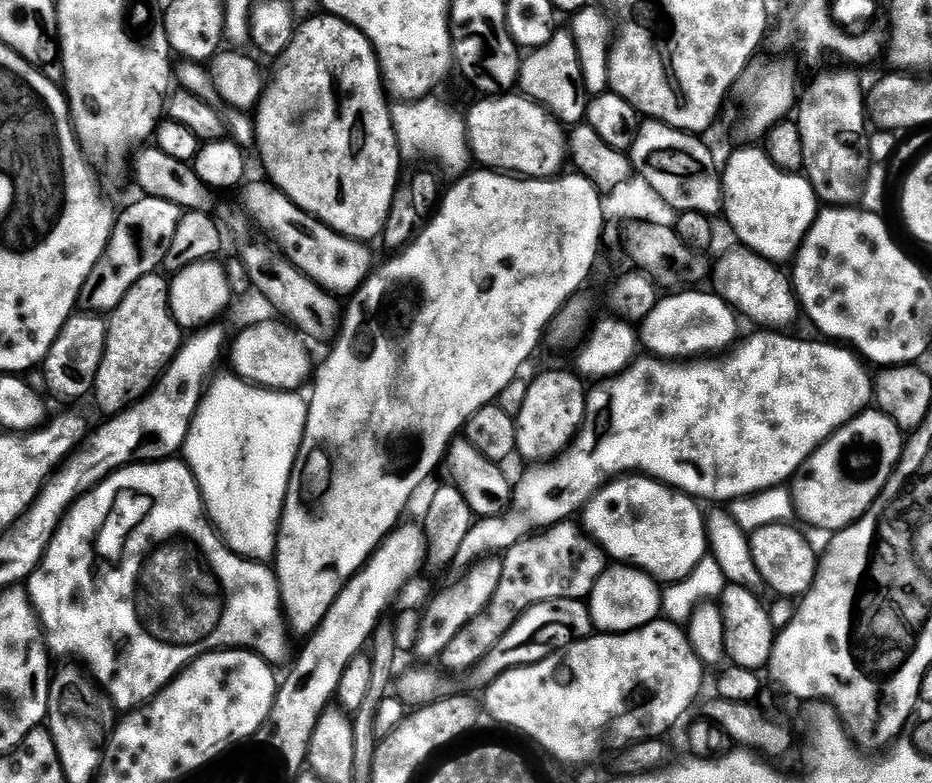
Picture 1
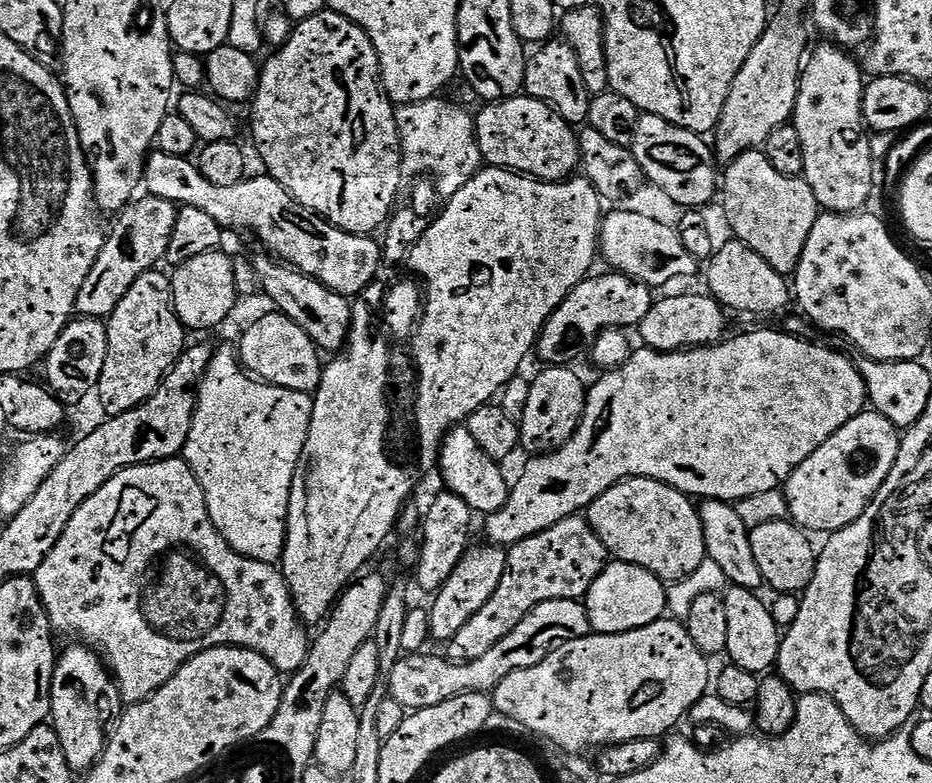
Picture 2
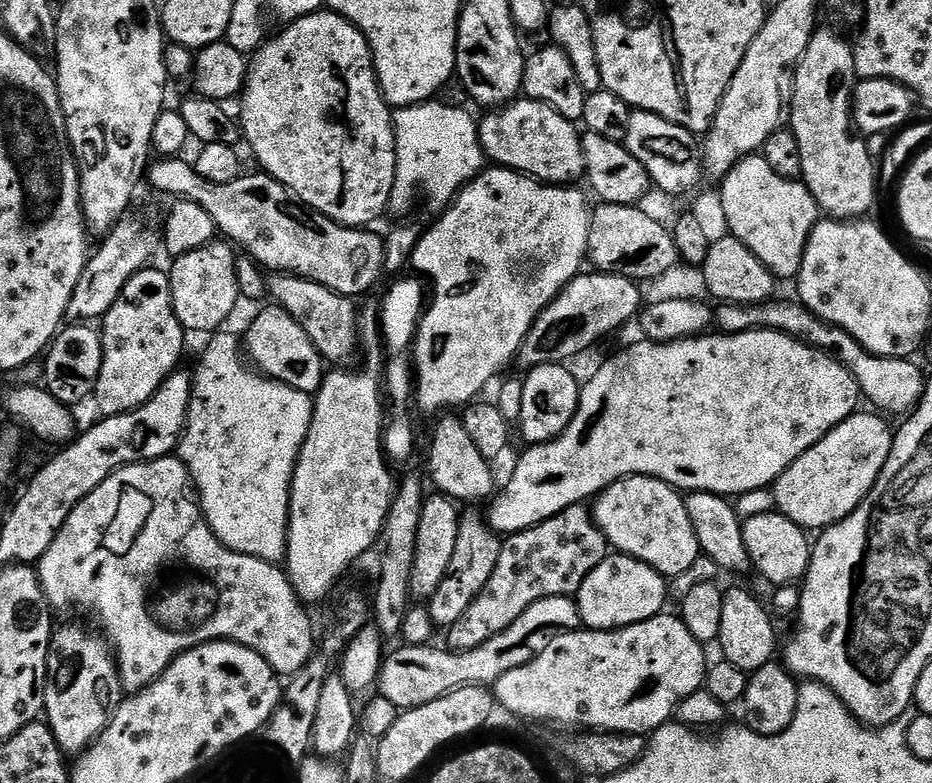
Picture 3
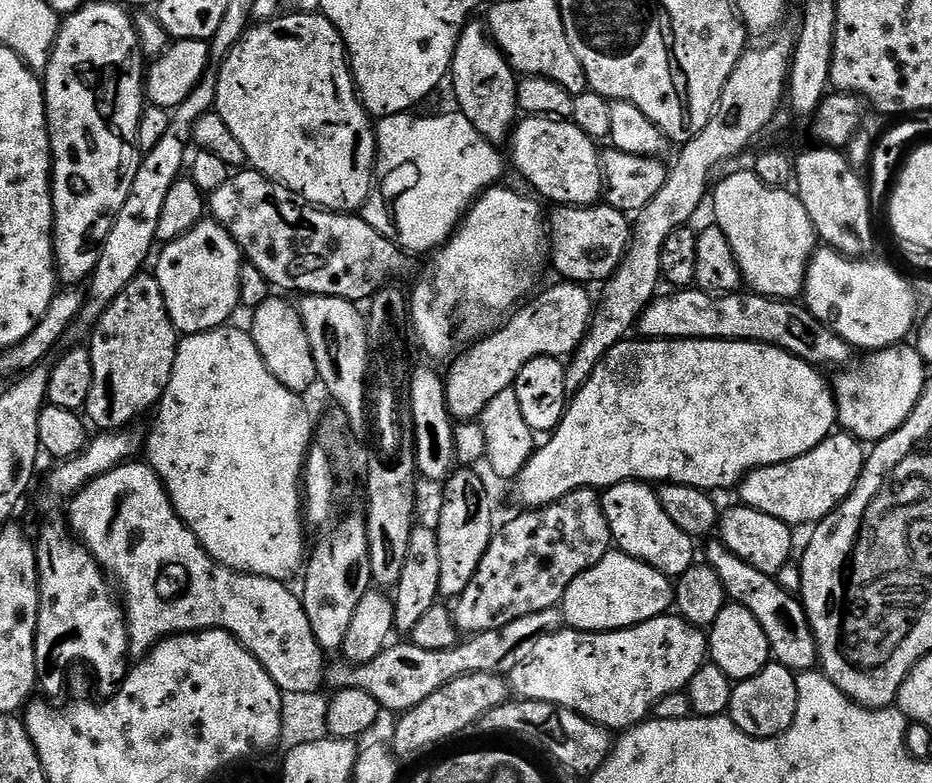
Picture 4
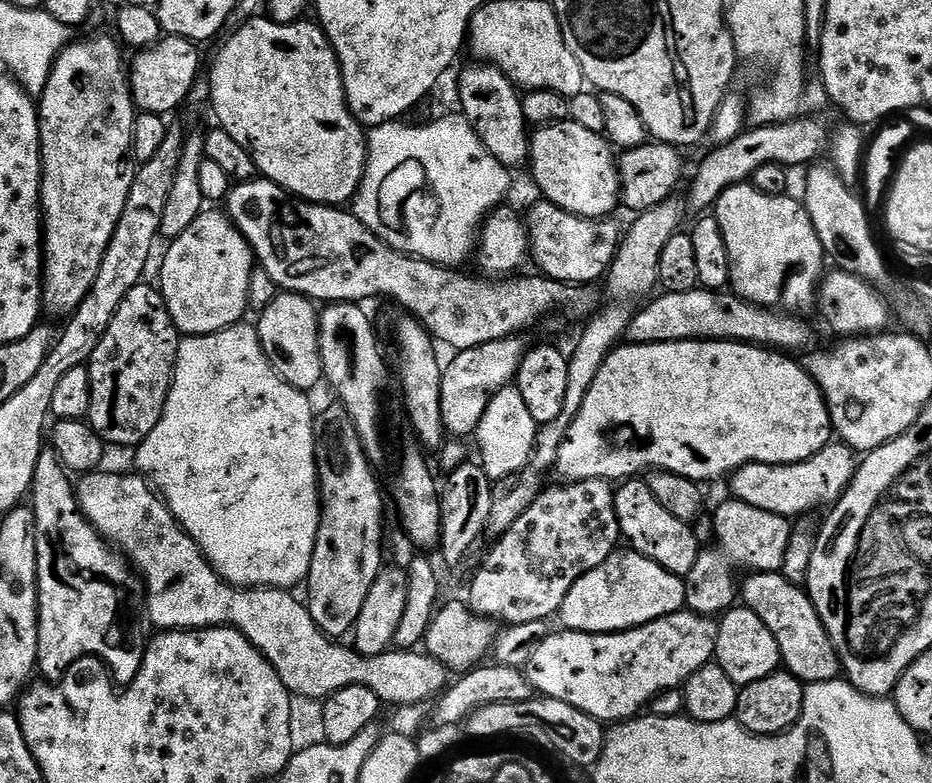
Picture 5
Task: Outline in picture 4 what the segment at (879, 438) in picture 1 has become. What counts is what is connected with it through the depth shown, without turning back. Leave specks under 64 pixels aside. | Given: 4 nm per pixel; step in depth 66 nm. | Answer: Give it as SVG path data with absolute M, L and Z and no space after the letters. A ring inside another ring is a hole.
M833 434L827 436L818 446L814 446L814 450L798 458L787 460L784 464L771 464L749 472L738 485L739 503L745 508L753 508L762 514L770 514L770 518L778 518L789 526L797 526L796 524L815 526L826 519L831 512L836 511L841 502L855 490L856 483L860 481L860 475L864 473L865 463L866 448L861 441L847 434Z

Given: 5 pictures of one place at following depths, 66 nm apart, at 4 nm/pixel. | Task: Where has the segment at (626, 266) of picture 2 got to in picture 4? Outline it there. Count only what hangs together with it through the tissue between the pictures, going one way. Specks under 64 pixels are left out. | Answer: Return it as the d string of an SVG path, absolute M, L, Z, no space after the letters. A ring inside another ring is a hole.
M560 206L555 209L556 217L550 220L550 264L556 267L558 277L568 282L579 282L588 286L591 280L607 282L620 267L634 235L629 217L609 206Z

